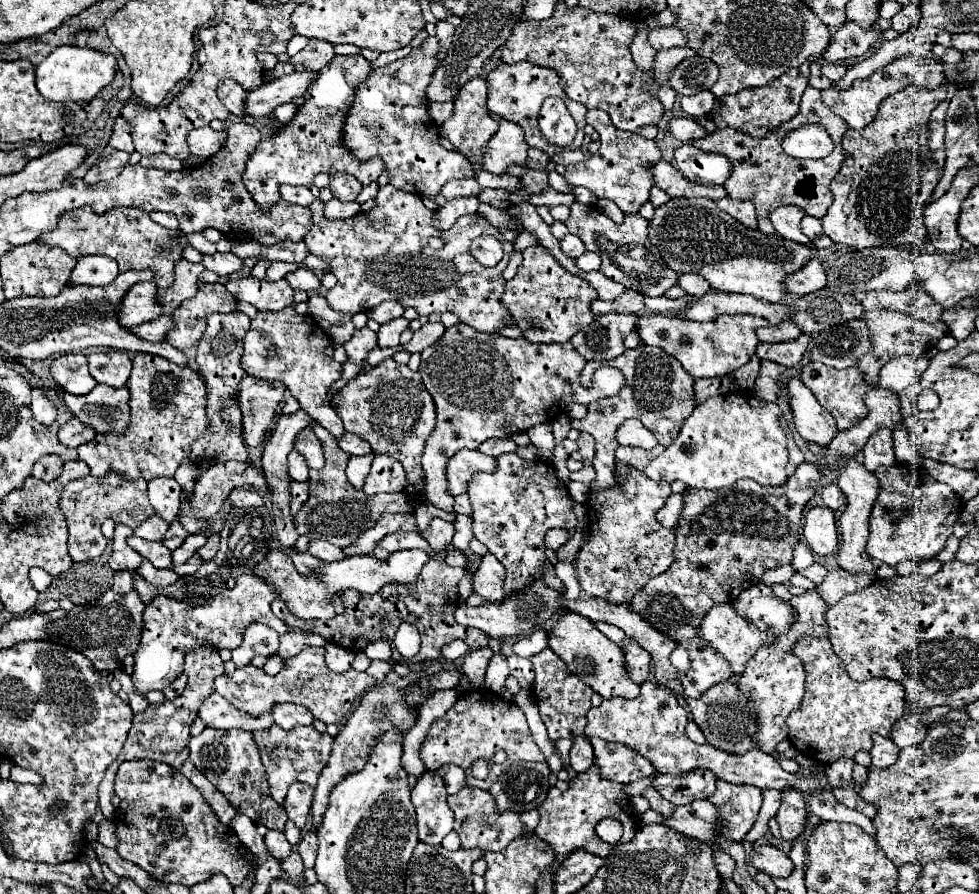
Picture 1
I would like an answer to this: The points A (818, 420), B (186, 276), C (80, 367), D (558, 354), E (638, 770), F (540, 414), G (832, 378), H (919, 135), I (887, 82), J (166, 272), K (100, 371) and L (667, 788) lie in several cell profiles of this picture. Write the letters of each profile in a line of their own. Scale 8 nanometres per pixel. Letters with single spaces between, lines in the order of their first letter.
A
B
C
D F
E
G
H
I
J
K
L

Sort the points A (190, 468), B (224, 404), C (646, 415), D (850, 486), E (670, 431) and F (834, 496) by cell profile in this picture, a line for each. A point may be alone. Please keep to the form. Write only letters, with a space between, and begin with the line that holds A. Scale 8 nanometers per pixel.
A B
C E
D
F

